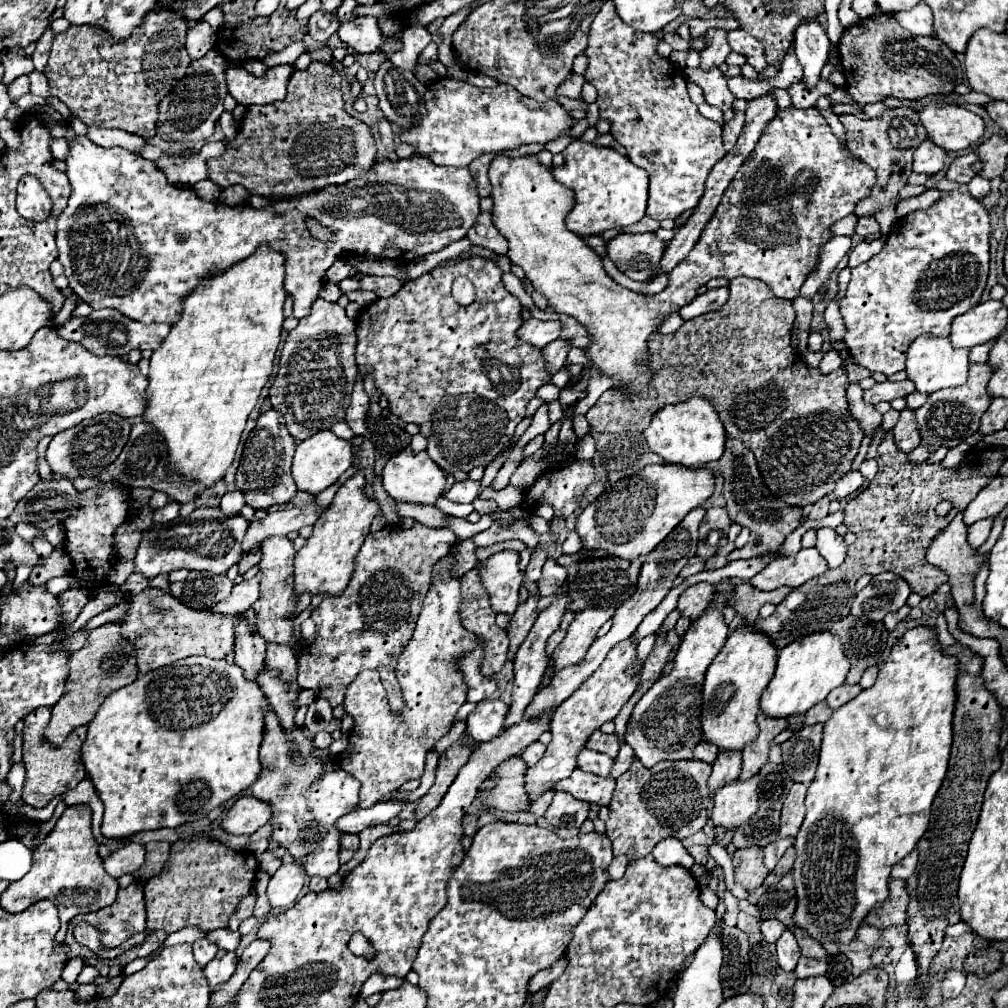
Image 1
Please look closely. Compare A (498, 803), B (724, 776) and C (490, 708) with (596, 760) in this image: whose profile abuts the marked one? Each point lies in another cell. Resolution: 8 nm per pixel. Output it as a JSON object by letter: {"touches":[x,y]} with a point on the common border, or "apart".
{"A":"apart","B":"apart","C":"apart"}

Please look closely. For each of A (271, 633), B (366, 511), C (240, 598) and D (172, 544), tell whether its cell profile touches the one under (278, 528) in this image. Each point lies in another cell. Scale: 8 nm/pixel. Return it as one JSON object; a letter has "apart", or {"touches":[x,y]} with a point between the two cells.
{"A":{"touches":[272,536]},"B":{"touches":[320,516]},"C":"apart","D":{"touches":[244,538]}}

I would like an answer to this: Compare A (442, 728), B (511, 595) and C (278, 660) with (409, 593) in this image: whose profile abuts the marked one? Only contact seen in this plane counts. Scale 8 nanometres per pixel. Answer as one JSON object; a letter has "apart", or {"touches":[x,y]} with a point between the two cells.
{"A":{"touches":[382,685]},"B":"apart","C":{"touches":[297,668]}}

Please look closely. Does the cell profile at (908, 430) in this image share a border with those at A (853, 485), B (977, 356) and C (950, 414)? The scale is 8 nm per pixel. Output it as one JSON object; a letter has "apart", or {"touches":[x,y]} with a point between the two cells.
{"A":"apart","B":"apart","C":{"touches":[918,425]}}

